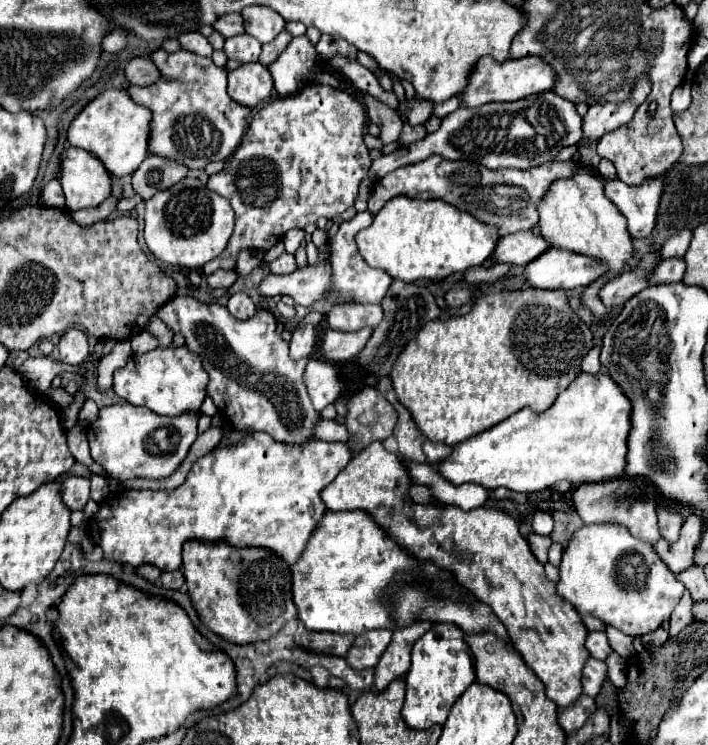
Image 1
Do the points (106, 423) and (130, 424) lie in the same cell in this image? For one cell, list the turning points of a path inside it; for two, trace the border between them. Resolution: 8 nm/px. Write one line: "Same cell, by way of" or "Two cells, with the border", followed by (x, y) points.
Same cell, by way of (126, 430)

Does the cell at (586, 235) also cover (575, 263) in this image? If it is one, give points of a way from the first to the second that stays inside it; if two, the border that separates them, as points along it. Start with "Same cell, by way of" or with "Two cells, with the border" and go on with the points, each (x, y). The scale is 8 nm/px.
Two cells, with the border (553, 248), (567, 249), (573, 251), (574, 253), (581, 253), (587, 255), (588, 257), (595, 257), (595, 260), (603, 261), (603, 264), (605, 264)

